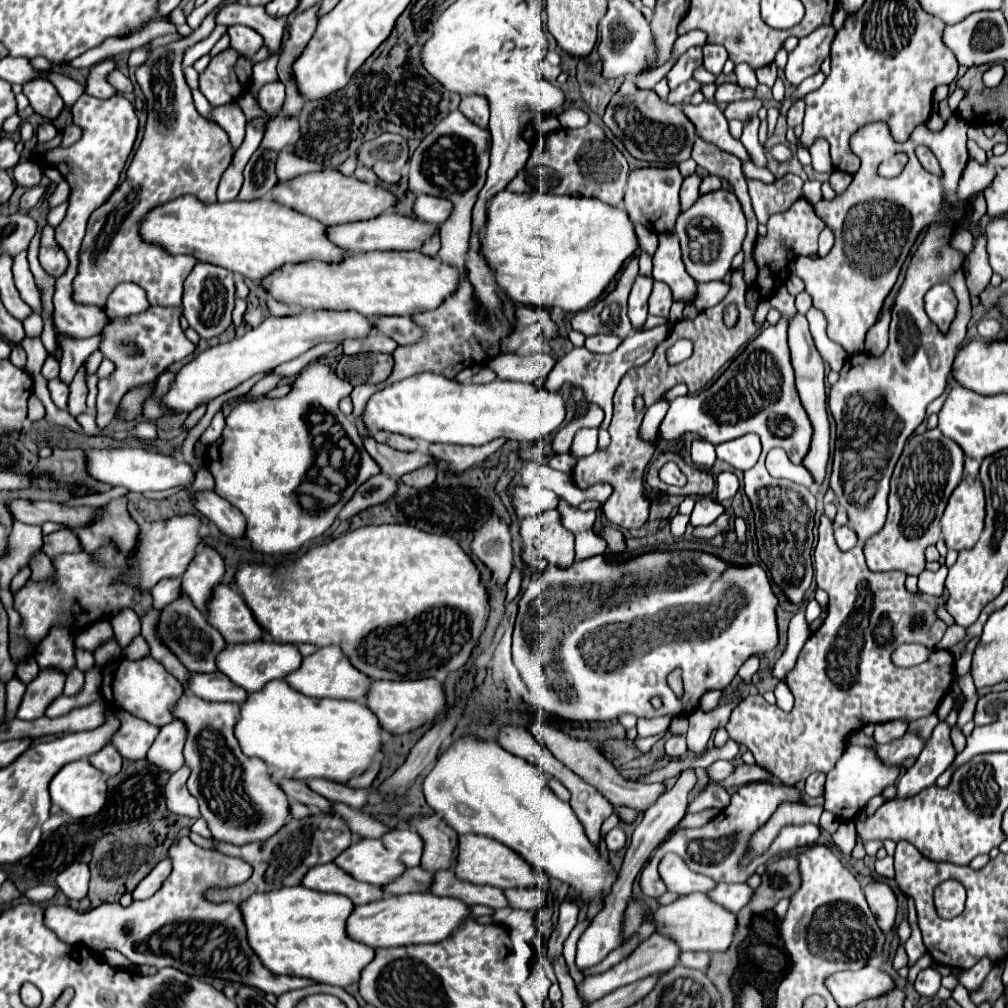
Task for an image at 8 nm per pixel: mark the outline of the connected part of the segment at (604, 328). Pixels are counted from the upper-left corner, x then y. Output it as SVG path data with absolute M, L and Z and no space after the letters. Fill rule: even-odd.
M634 256L626 264L612 292L608 292L592 308L574 314L572 328L576 332L582 332L584 336L612 334L622 340L628 334L632 334L632 324L626 316L626 302L628 302L628 294L636 276L638 276L638 256Z

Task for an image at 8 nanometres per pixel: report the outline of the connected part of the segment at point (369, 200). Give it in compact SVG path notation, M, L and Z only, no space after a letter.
M334 170L312 172L312 174L304 174L294 180L288 180L288 182L280 182L272 188L272 198L310 218L320 220L324 226L370 220L370 218L384 214L386 210L394 210L394 206L396 206L396 196L390 190L386 190L382 186L372 186L372 184L360 182L354 176L344 176Z

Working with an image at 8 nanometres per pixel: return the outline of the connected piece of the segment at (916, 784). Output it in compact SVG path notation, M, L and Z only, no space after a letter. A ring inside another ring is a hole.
M948 694L944 696L944 700L940 702L940 708L936 710L940 716L940 724L934 728L932 736L926 740L922 754L916 758L916 764L908 768L906 774L900 778L900 782L896 784L898 800L912 798L920 790L932 786L934 780L948 768L948 764L952 764L956 750L950 742L950 728L944 722L944 718L948 716L952 708L954 708L954 698Z

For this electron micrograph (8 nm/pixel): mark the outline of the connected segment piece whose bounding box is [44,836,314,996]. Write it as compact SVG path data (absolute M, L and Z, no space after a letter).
M188 836L180 838L168 854L172 856L172 874L152 898L132 902L130 906L120 906L120 902L104 902L88 912L52 904L44 910L44 924L66 944L86 944L98 950L120 950L136 966L148 964L156 966L158 970L172 966L188 976L212 976L226 982L238 982L274 996L314 984L312 980L274 976L268 972L248 944L240 906L232 902L214 904L206 898L206 892L214 886L230 888L246 882L252 876L250 864L222 852L204 850Z

